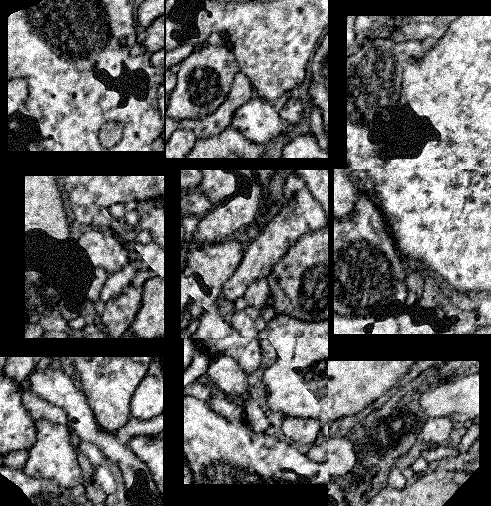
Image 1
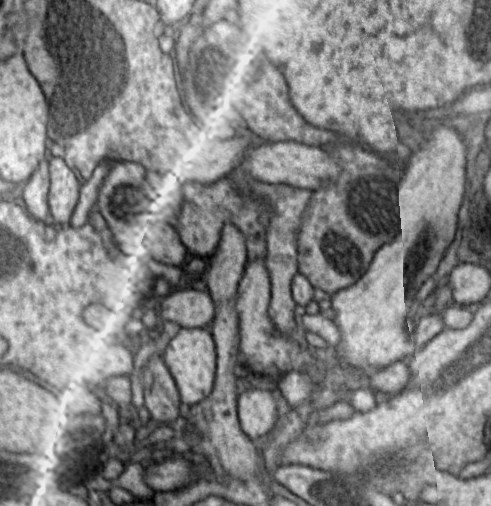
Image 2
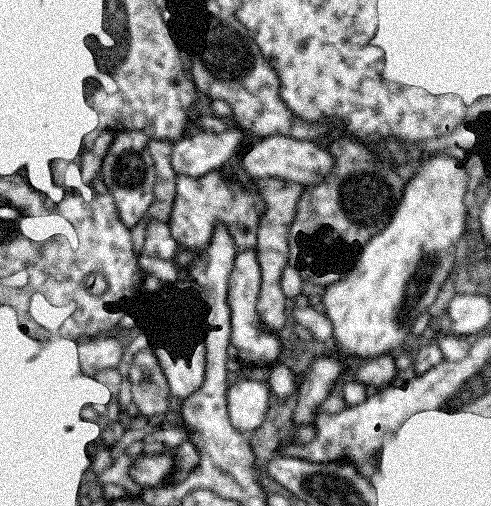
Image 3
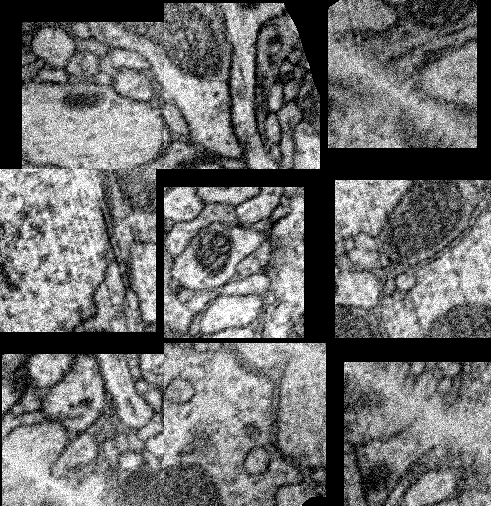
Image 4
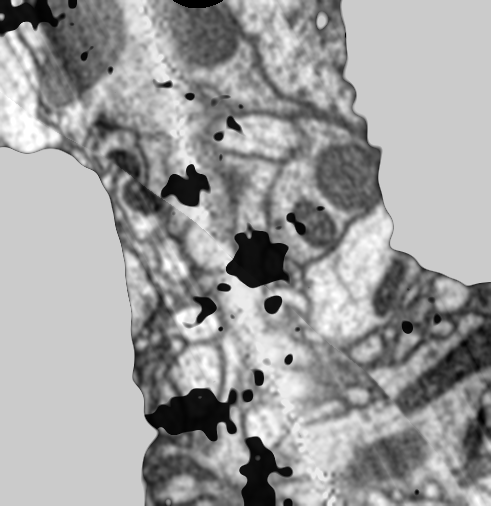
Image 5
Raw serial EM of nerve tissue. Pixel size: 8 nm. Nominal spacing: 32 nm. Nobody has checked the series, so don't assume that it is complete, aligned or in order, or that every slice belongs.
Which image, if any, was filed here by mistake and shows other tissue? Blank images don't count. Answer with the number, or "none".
none

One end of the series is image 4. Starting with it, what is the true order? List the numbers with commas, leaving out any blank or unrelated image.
4, 1, 5, 2, 3

